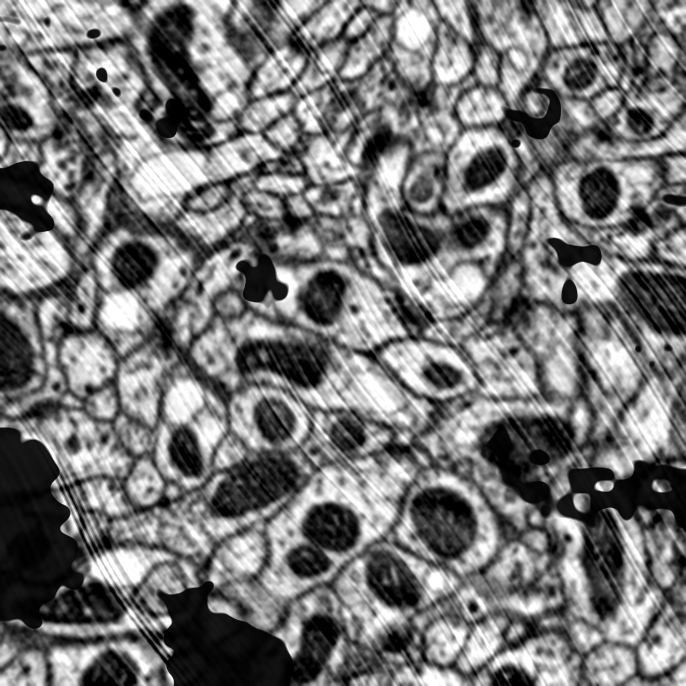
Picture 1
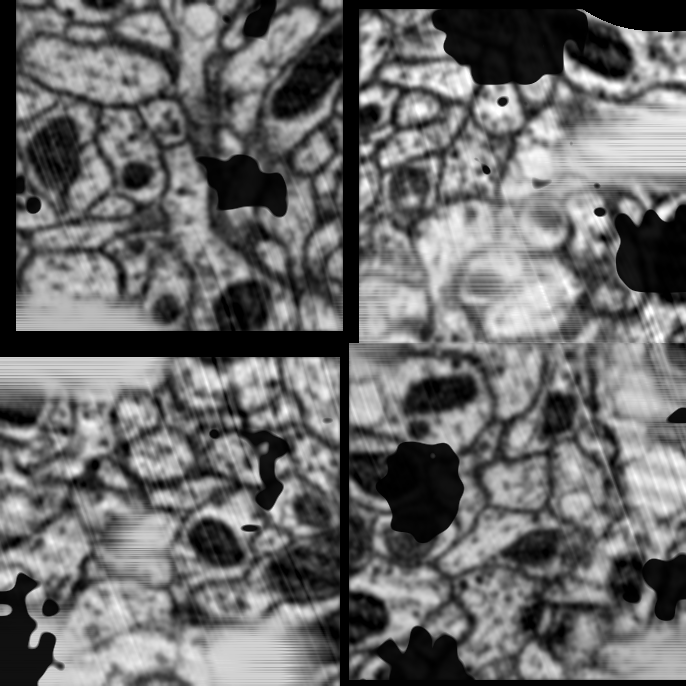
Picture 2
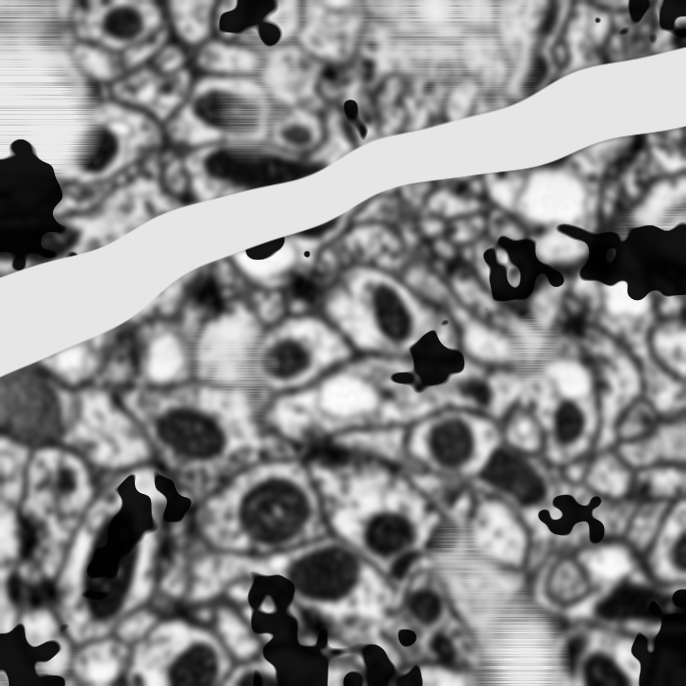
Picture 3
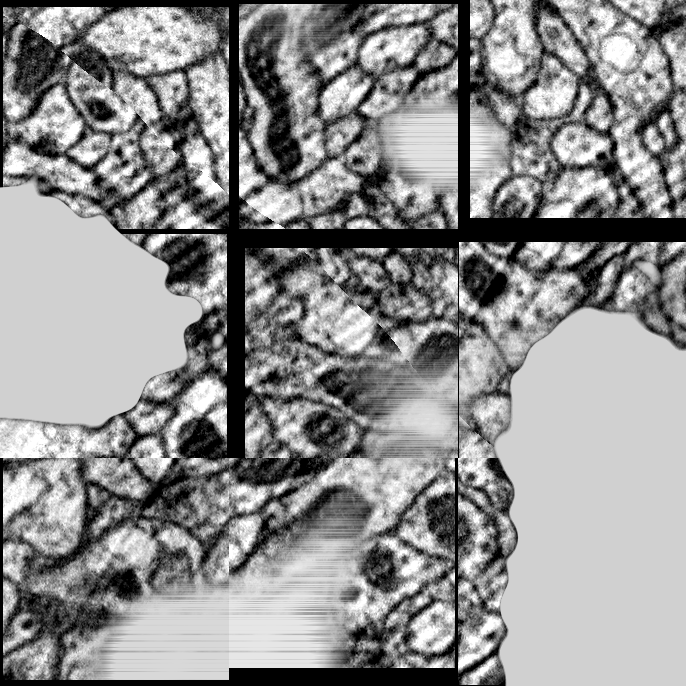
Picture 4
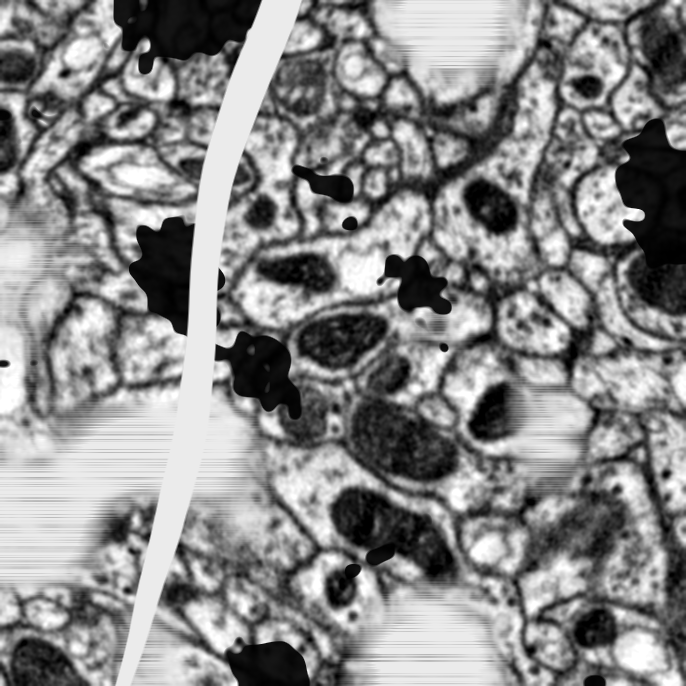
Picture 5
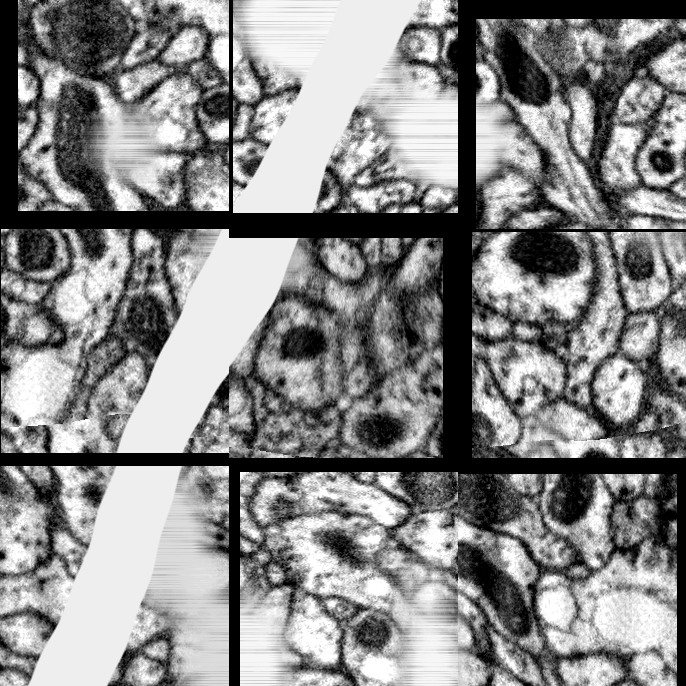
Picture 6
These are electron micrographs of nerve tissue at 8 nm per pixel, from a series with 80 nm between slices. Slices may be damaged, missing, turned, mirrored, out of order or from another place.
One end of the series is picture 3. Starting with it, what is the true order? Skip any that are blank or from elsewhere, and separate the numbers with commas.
3, 1, 4, 5, 2, 6

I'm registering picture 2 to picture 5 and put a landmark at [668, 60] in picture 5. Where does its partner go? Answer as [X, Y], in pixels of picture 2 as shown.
[58, 140]

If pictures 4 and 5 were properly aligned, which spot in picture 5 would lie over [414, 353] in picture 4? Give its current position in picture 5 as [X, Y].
[344, 273]

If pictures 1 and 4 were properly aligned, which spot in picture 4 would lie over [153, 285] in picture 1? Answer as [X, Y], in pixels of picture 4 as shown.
[201, 292]

